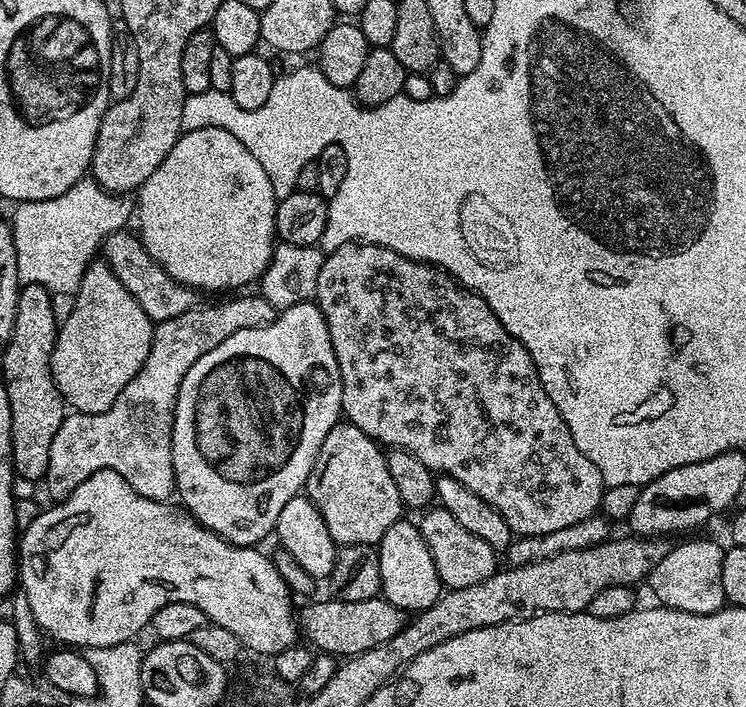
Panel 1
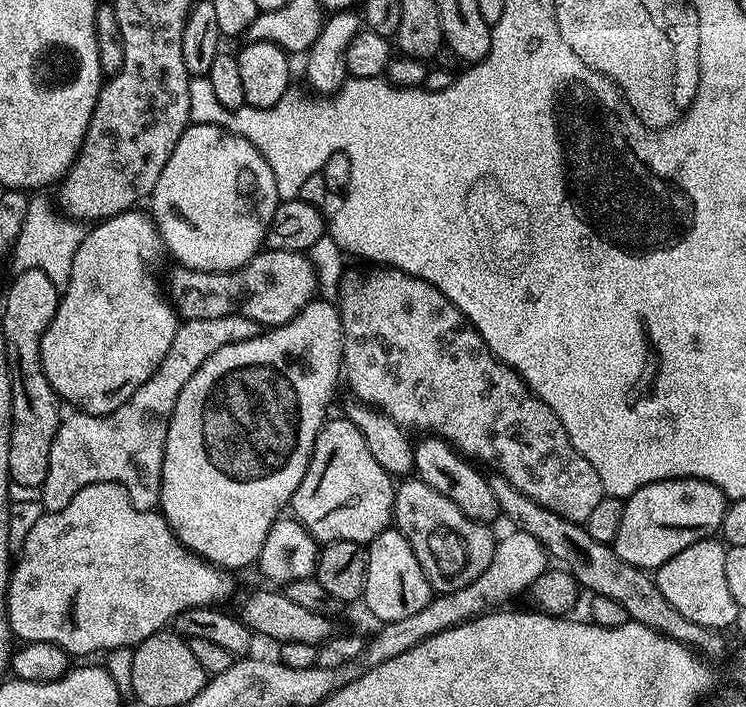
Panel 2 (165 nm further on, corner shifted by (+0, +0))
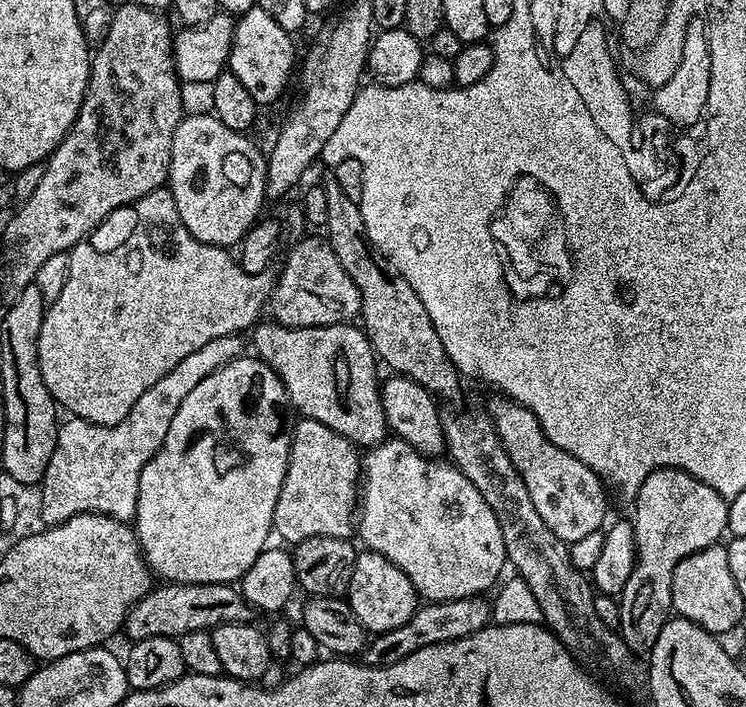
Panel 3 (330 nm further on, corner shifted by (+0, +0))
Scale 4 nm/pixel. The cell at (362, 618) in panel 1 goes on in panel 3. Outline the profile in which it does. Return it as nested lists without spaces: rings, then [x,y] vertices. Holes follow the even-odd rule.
[[[161,583],[147,592],[139,602],[128,612],[124,619],[123,635],[129,636],[129,641],[145,640],[146,638],[158,638],[159,636],[171,636],[179,638],[182,634],[190,634],[190,630],[202,630],[207,632],[223,624],[247,624],[253,619],[254,609],[249,604],[243,592],[235,583],[231,584],[174,584]]]

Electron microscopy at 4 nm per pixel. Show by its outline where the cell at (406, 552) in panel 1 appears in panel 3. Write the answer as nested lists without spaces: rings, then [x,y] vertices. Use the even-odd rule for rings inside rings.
[[[367,550],[357,551],[346,599],[358,622],[362,622],[364,629],[372,634],[402,626],[416,613],[418,607],[418,593],[410,578],[406,578],[406,574],[402,574],[402,570],[382,554]]]

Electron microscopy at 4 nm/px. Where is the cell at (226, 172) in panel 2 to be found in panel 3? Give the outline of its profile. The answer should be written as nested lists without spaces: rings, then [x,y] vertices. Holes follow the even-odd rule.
[[[185,115],[180,125],[174,130],[174,146],[172,161],[168,171],[170,191],[174,198],[174,206],[178,206],[178,214],[198,242],[213,244],[219,248],[239,245],[252,225],[261,219],[266,201],[264,187],[268,181],[268,165],[265,153],[251,140],[251,135],[230,130],[230,126],[222,126],[222,122],[214,115]]]

